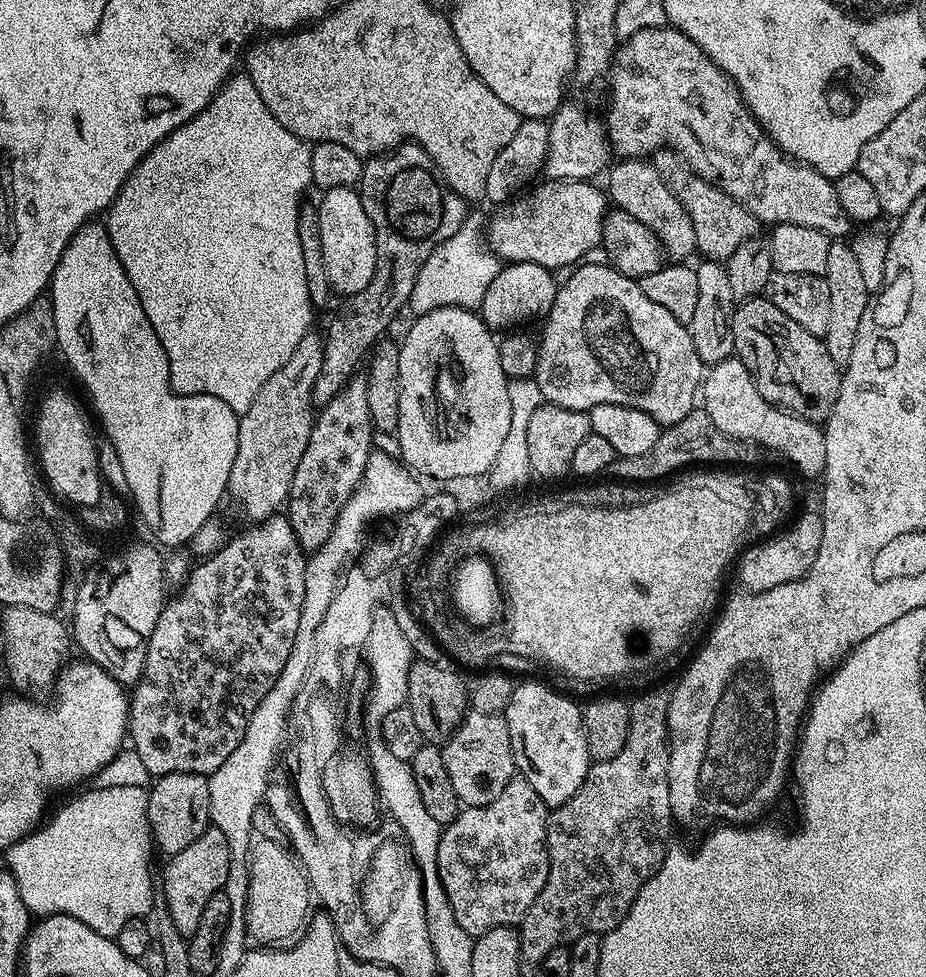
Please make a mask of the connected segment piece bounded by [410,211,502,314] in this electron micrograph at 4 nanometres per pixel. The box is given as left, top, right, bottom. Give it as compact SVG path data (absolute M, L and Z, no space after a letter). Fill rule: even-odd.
M469 211L464 217L462 226L446 238L426 258L418 278L414 282L410 308L420 314L427 314L435 308L471 308L479 309L482 298L486 298L486 290L494 278L498 278L502 261L489 249L486 240L486 220L478 213Z

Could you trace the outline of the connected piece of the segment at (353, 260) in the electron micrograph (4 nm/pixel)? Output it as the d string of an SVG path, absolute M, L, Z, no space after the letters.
M355 187L329 188L321 196L324 197L318 203L318 230L322 230L322 258L326 262L328 282L333 293L347 293L348 264L375 265L376 231Z

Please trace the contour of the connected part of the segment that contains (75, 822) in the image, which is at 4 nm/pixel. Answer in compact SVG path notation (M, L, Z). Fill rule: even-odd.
M92 786L89 788L89 792L84 792L81 796L66 801L53 816L51 813L47 817L46 822L41 823L39 827L29 832L27 836L23 836L12 848L9 848L6 853L6 859L8 859L6 868L7 871L12 873L14 882L20 891L22 902L29 912L40 918L45 916L78 918L78 922L86 922L86 926L90 926L90 930L94 930L103 936L115 938L118 930L122 930L122 926L126 926L126 922L130 922L130 918L147 917L149 915L148 911L152 908L152 852L154 853L154 841L152 839L152 828L148 825L148 788L139 788L138 786L107 787L106 789Z

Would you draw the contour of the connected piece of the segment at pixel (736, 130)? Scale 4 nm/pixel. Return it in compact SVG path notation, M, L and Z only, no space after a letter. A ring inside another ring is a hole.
M657 26L654 28L638 30L636 34L628 40L623 41L617 47L615 56L612 59L610 78L612 76L612 101L608 104L608 116L606 115L606 127L608 130L608 140L612 143L612 151L620 158L648 158L653 152L660 151L661 148L670 148L680 155L684 163L689 164L699 176L706 178L718 190L730 194L734 202L738 202L761 225L771 226L773 224L793 224L794 226L810 226L810 230L822 230L829 238L844 238L851 228L854 228L853 221L848 219L846 210L842 210L842 202L838 202L836 185L827 176L818 174L816 168L808 164L801 164L799 160L784 153L771 138L764 133L764 127L754 118L752 111L746 106L746 102L740 96L736 84L723 70L717 66L710 57L699 48L696 43L686 34L682 34L678 29L671 26Z

